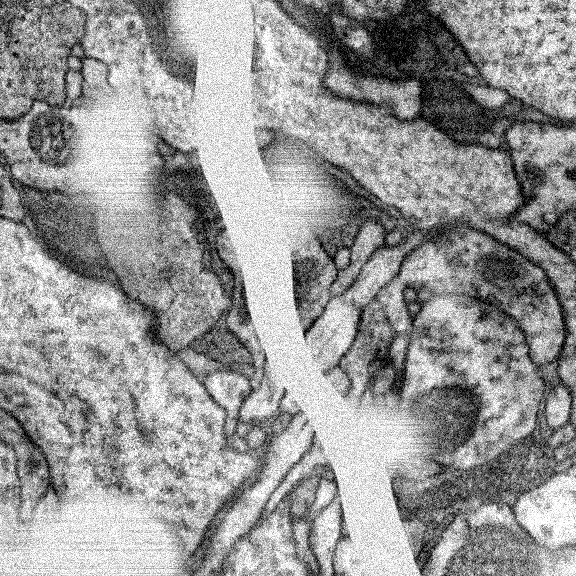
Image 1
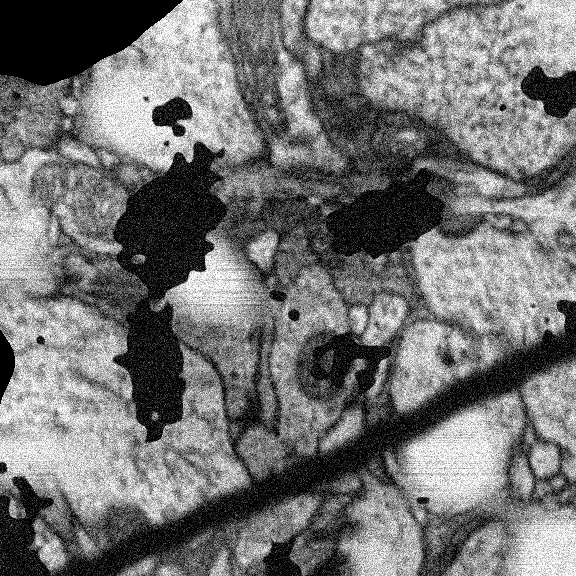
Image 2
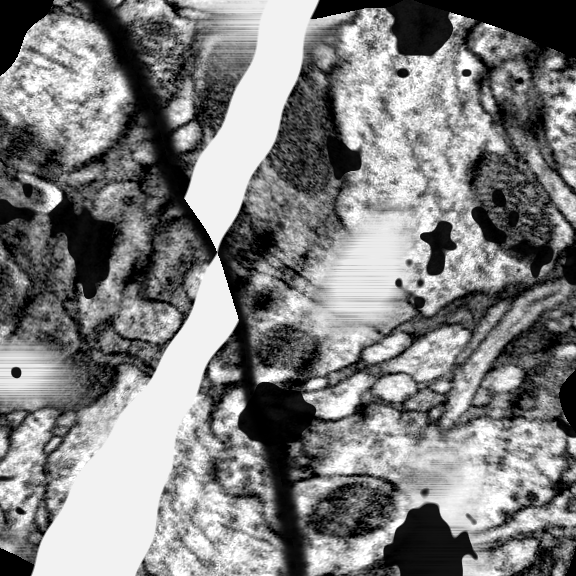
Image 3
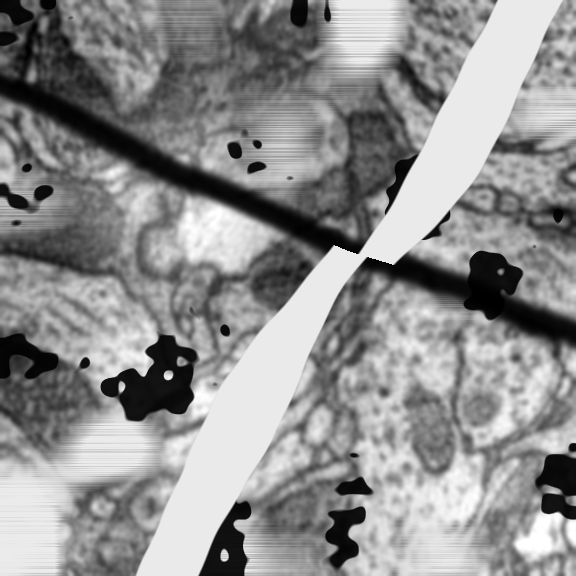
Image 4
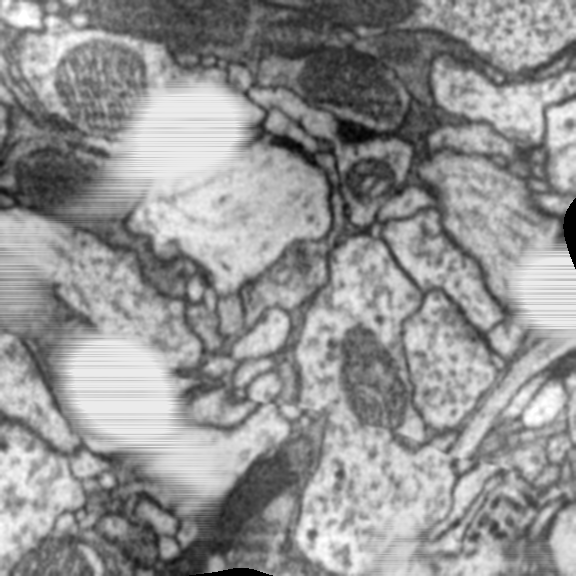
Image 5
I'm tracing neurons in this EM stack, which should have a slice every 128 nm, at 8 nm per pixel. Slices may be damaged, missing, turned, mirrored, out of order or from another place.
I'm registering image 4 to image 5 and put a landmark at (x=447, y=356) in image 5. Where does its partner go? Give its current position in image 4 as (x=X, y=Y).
(x=507, y=363)

